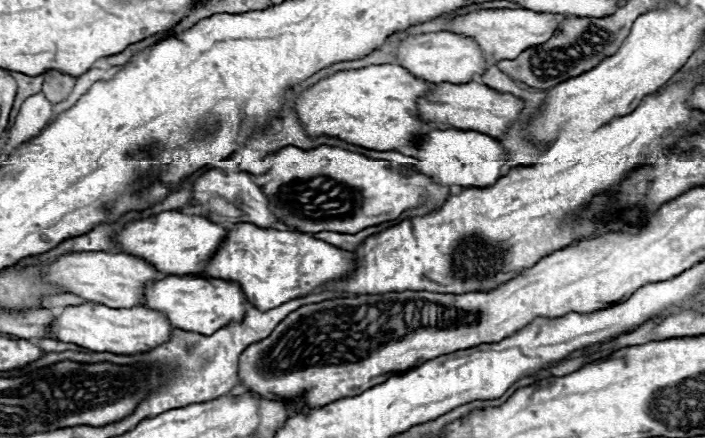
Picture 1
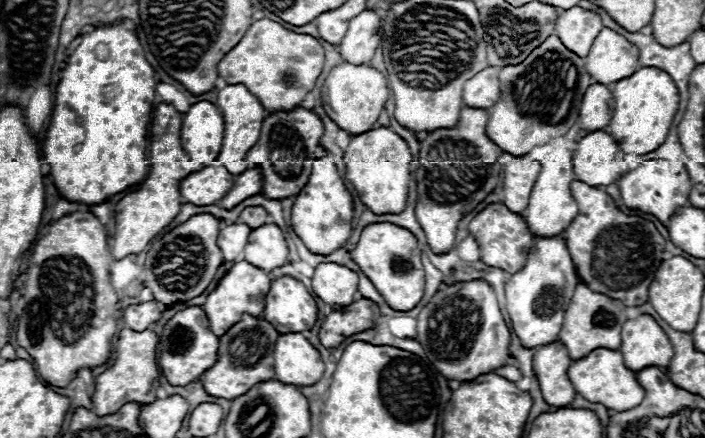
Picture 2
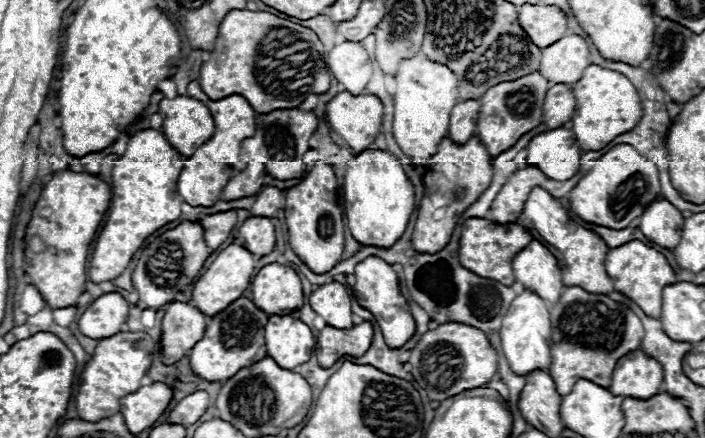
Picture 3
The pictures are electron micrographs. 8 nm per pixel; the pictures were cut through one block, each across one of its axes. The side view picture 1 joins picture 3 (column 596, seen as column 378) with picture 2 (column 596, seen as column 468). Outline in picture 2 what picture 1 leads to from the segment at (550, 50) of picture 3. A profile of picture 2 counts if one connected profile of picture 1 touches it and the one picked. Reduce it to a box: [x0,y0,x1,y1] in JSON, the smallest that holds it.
[584,28,640,86]

